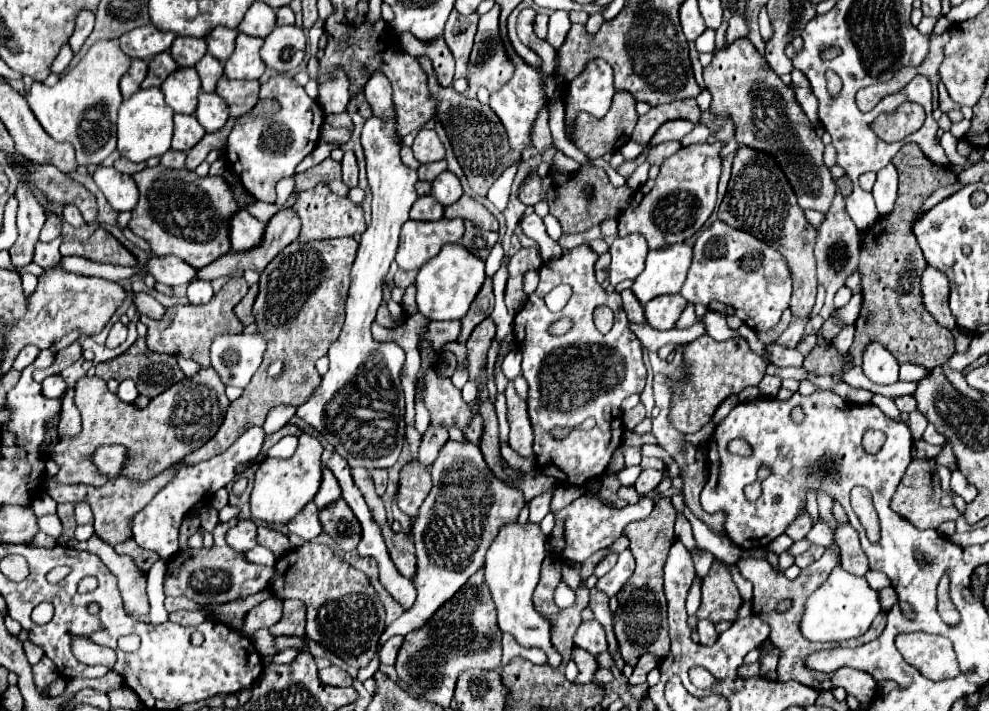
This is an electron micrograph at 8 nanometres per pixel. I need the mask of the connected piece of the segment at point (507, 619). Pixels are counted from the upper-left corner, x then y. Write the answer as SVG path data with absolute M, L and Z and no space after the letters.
M515 522L503 526L485 556L485 584L493 596L501 632L511 634L523 648L541 648L549 658L549 664L559 666L561 654L551 642L553 626L543 614L535 610L533 604L533 592L539 582L541 562L545 558L545 540L547 538L537 524L527 522L525 526L521 526L519 522Z

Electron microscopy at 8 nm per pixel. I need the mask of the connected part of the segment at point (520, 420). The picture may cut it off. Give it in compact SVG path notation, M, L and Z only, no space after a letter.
M509 382L507 390L505 390L505 396L507 396L507 418L509 418L509 426L511 426L511 434L509 434L509 444L511 448L529 458L529 460L537 460L535 452L533 452L533 426L531 426L531 420L529 420L529 414L527 414L527 404L515 394L515 388L513 388L513 382Z

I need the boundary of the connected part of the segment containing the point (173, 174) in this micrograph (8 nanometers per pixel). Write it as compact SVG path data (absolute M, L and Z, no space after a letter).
M159 164L155 168L135 172L133 180L139 186L141 200L149 200L149 212L133 216L131 230L149 242L153 254L175 254L187 264L203 268L231 250L231 244L227 242L227 218L239 210L239 206L223 178L201 178L185 168L169 170Z

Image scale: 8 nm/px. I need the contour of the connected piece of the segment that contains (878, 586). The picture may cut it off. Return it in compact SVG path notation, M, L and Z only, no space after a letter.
M867 572L867 582L869 582L869 586L873 588L873 590L883 590L883 588L889 588L891 586L891 580L889 578L885 578L883 576L883 572Z

